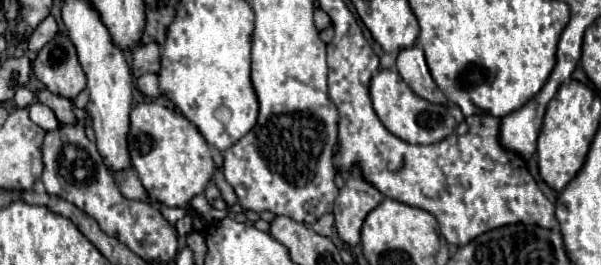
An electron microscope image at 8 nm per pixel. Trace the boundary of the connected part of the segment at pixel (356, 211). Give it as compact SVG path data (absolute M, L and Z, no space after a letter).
M358 167L350 173L346 185L340 189L340 195L334 203L334 219L338 237L350 247L360 243L360 229L366 215L384 201L382 193L366 183Z

